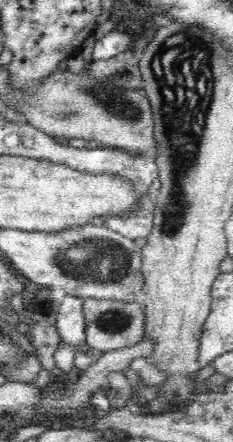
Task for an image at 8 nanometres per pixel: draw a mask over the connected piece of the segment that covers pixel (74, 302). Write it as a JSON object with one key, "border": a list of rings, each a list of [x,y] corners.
{"border":[[[67,294],[59,304],[55,326],[60,338],[71,346],[86,344],[87,329],[83,299]]]}

